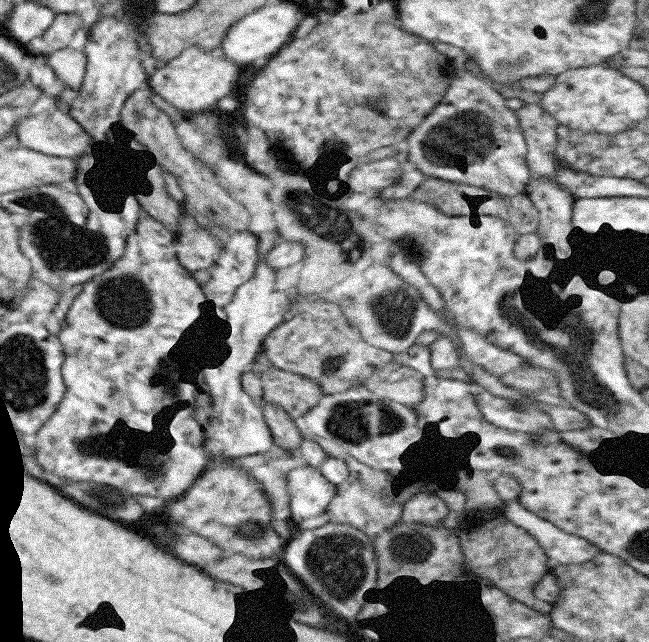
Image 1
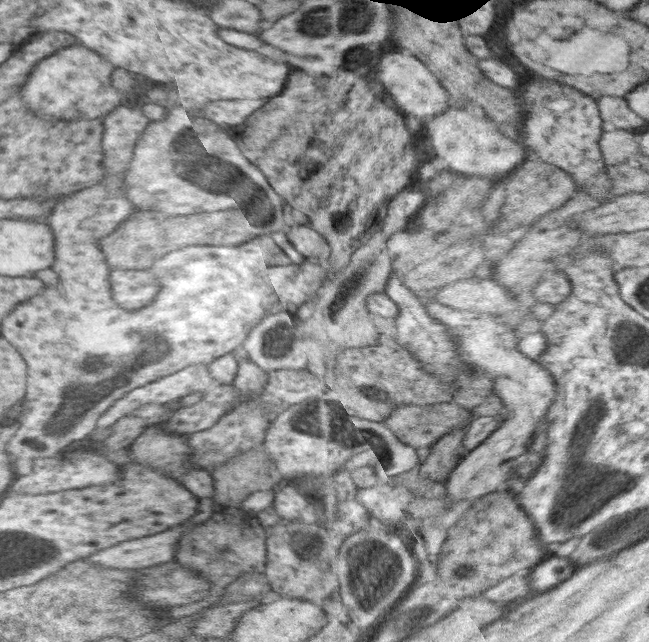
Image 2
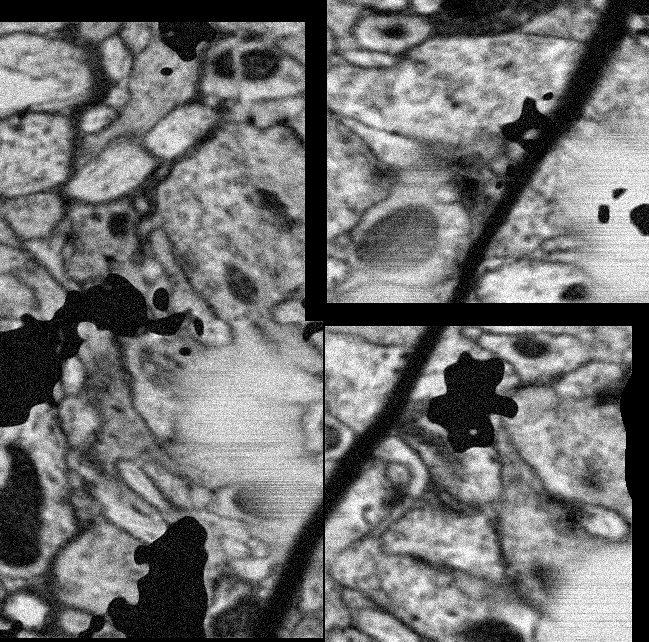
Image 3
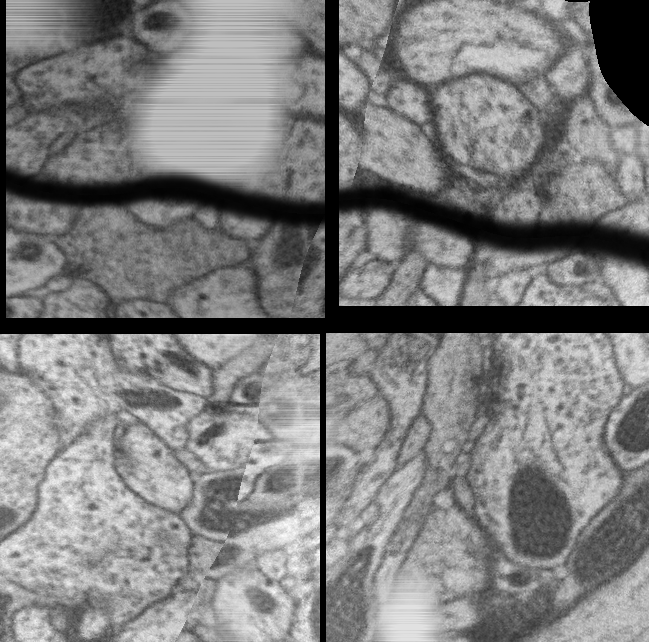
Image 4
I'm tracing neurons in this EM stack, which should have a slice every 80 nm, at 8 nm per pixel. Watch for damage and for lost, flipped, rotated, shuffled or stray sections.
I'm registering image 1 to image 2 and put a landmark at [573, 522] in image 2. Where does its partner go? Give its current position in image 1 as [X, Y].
[155, 484]

